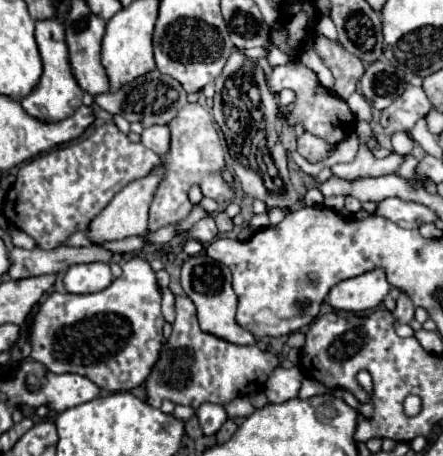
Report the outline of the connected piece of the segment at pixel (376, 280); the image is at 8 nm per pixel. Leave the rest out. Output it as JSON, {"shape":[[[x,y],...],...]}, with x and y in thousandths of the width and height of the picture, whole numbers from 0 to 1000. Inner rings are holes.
{"shape":[[[842,590],[837,599],[761,621],[743,638],[738,664],[765,682],[828,682],[847,678],[878,643],[878,634],[883,625],[874,621],[869,599],[860,590]]]}

